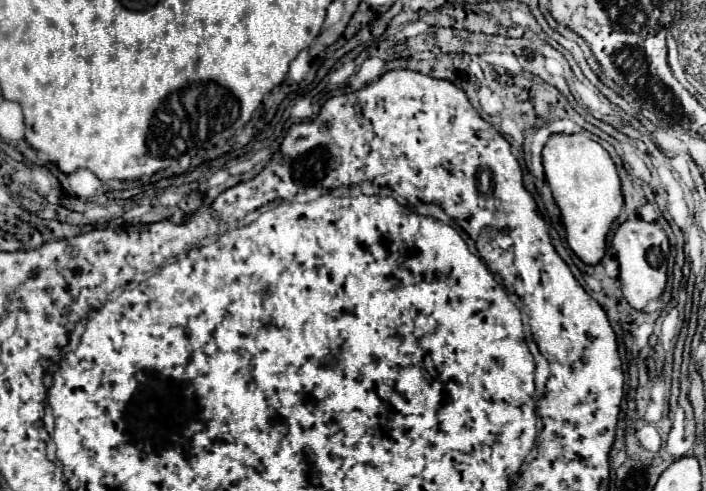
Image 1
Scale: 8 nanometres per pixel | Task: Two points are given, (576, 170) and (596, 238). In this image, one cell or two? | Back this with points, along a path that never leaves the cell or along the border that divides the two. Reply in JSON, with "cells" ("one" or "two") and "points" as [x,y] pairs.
{"cells":"one","points":[[585,203]]}

